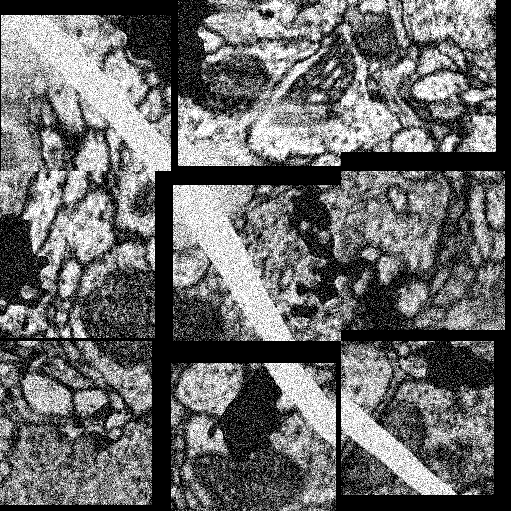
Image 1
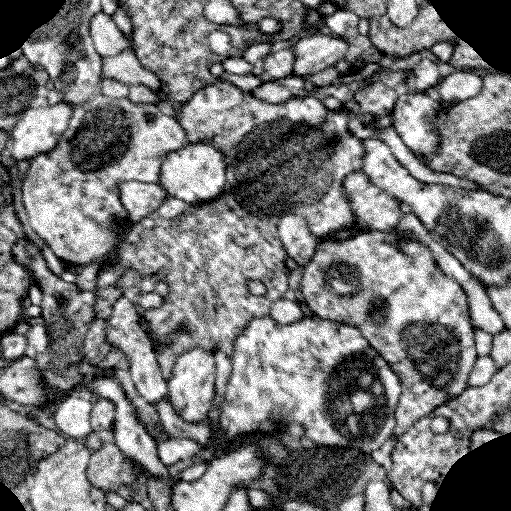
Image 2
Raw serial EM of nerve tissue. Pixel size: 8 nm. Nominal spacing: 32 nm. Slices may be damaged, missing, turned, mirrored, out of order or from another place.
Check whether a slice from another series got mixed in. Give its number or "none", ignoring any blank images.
none

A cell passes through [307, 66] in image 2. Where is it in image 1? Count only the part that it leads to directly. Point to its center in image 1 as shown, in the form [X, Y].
[48, 398]

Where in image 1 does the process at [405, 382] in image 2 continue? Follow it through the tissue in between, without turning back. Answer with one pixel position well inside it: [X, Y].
[198, 132]

